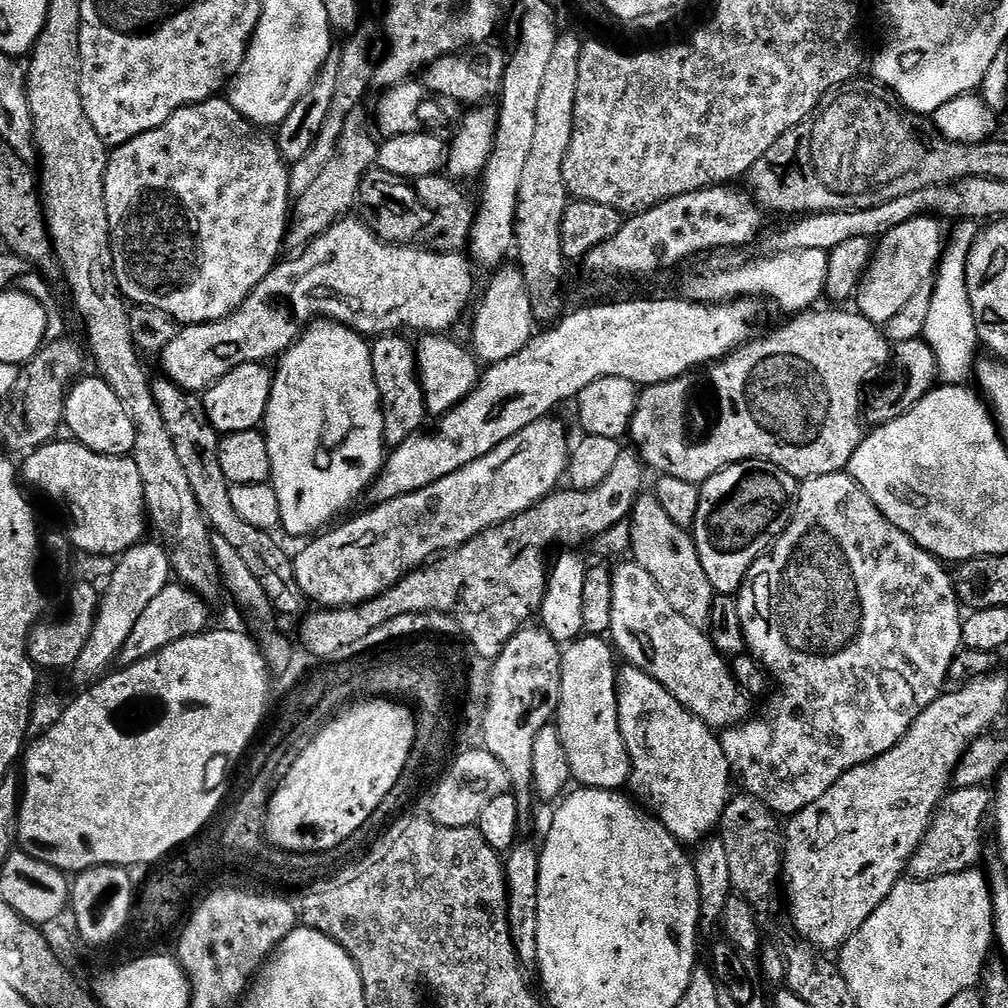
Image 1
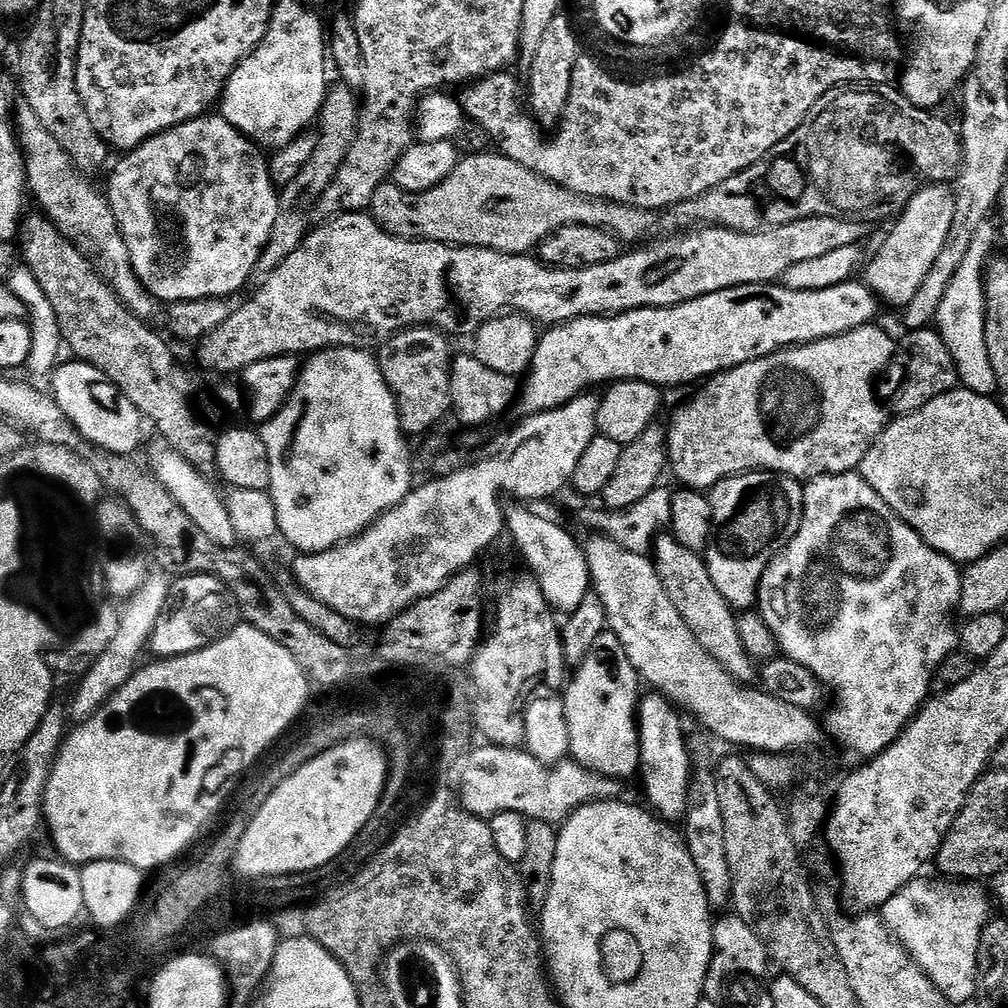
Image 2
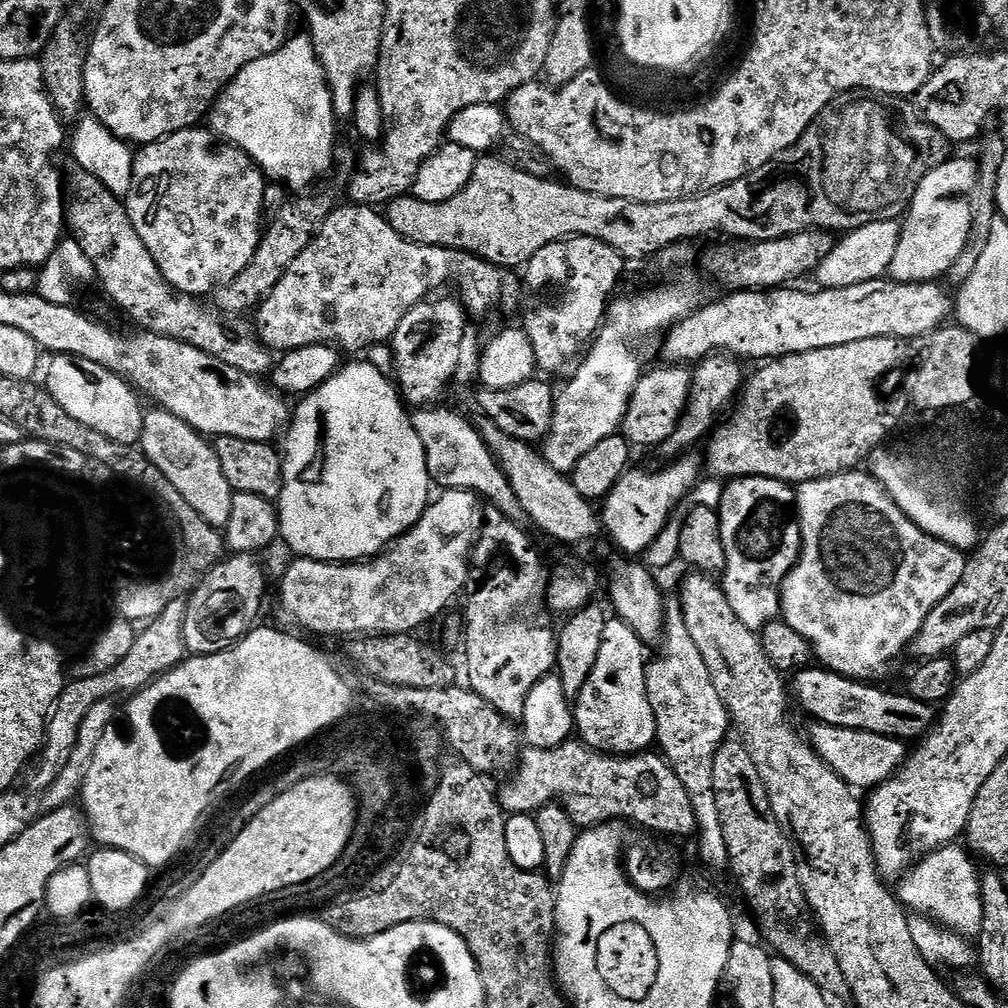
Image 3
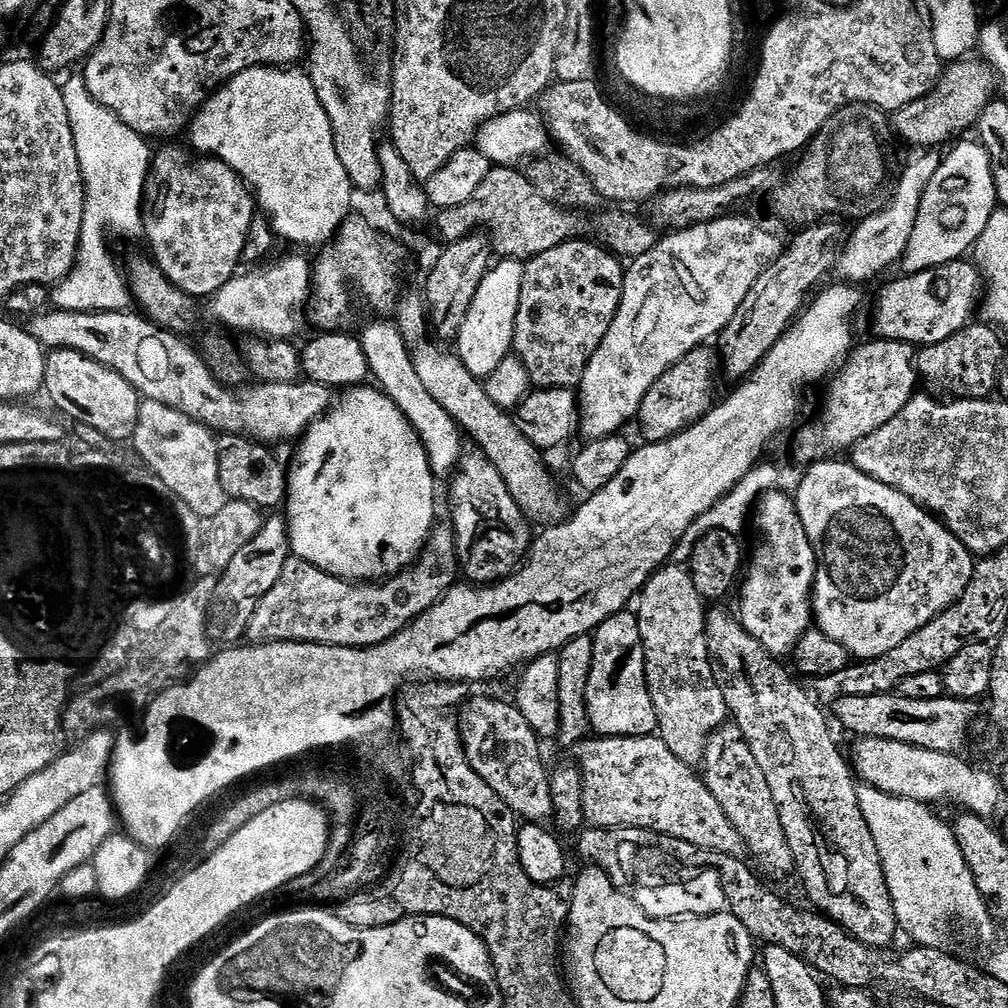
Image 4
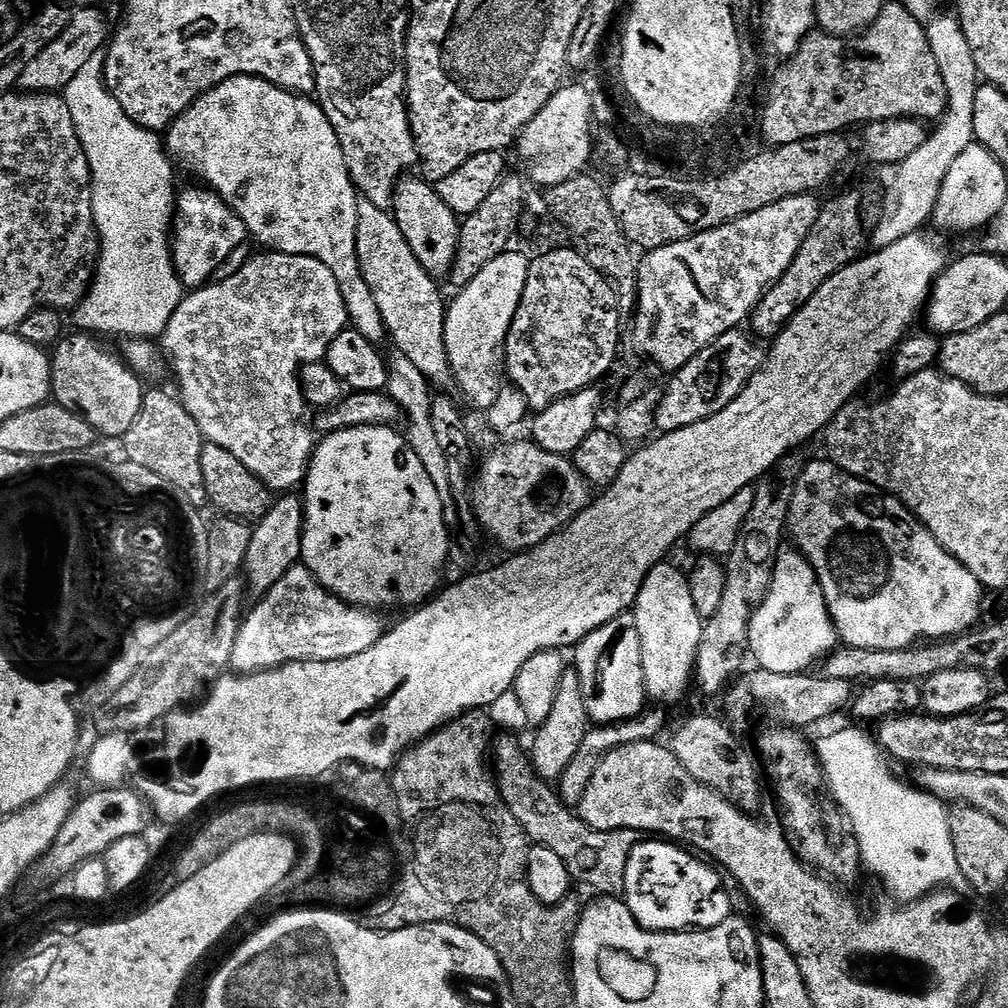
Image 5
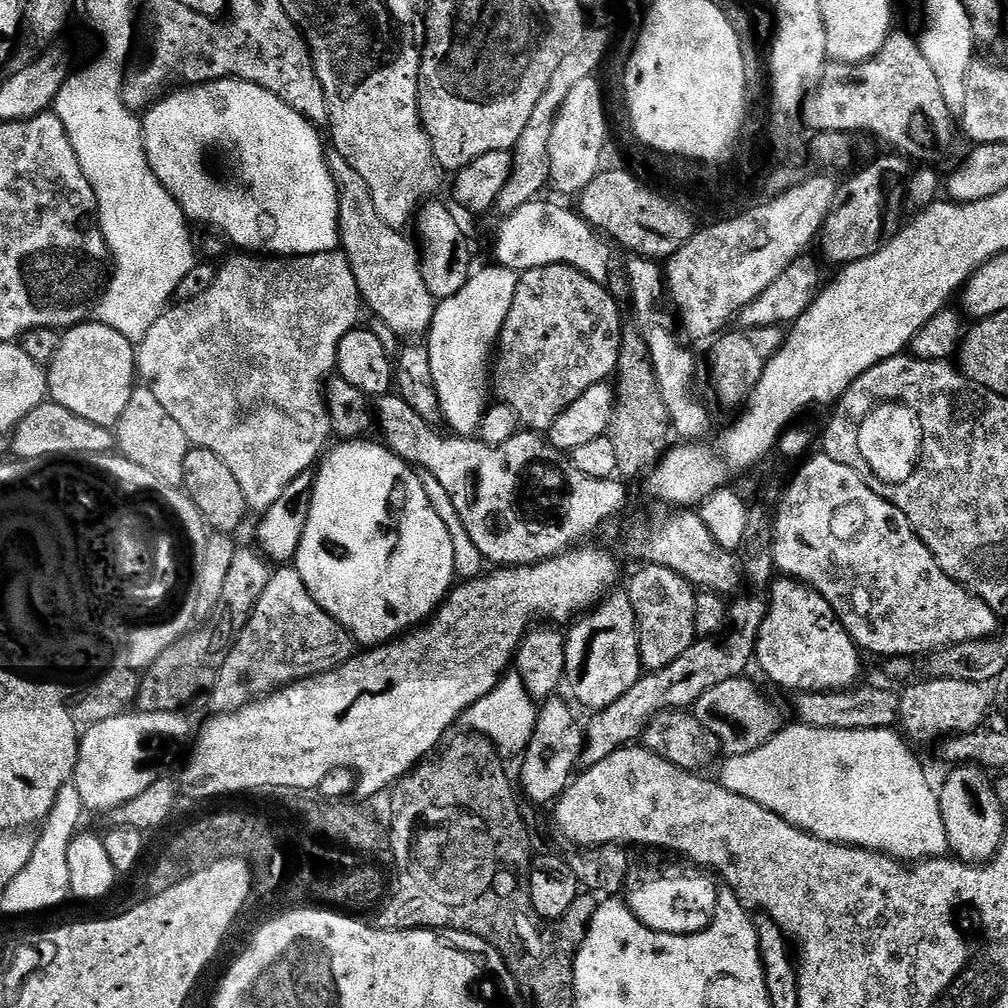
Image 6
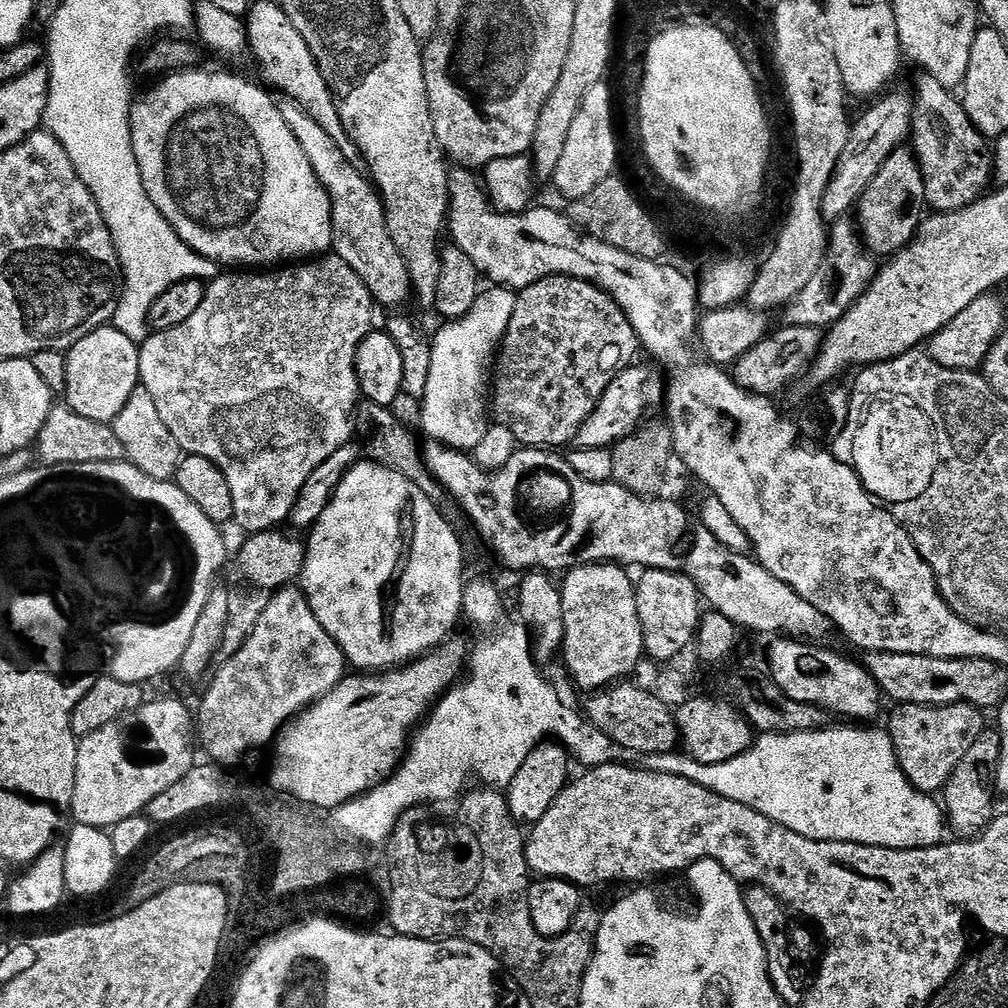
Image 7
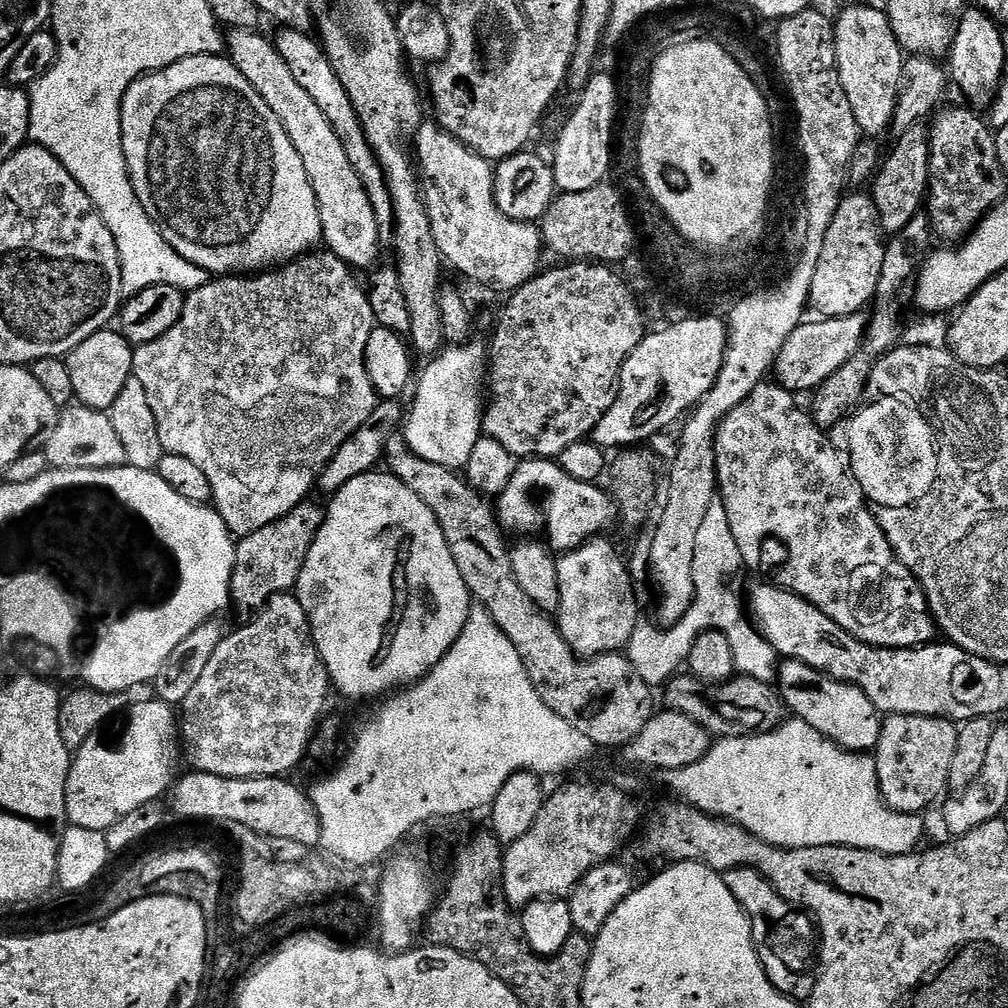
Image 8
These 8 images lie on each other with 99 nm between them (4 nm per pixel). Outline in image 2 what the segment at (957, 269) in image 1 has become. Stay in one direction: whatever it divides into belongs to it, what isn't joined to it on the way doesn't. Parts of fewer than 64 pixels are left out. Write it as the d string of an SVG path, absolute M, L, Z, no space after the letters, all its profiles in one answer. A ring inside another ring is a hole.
M991 219L984 220L975 232L966 260L958 266L957 273L950 280L950 286L947 287L934 321L937 332L955 358L961 387L971 390L972 393L991 397L999 391L994 368L990 364L989 351L985 346L984 274L989 258L993 255L991 252L994 244L998 242L998 228L992 223Z

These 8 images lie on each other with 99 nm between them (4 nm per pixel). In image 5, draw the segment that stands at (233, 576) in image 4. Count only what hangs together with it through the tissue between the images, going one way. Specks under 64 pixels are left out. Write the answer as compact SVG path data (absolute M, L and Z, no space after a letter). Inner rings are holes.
M296 494L281 495L253 527L250 550L246 550L246 558L244 559L246 588L251 595L253 592L253 597L265 596L284 577L286 570L297 567L301 563L304 555L302 550L304 502L299 495L292 495Z

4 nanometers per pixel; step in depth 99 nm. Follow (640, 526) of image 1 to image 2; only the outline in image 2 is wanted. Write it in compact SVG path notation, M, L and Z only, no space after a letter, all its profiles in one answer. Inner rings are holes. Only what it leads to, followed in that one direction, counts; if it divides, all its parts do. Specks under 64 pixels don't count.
M671 534L656 536L650 556L656 565L658 578L662 578L662 586L666 586L666 594L670 594L670 602L674 602L678 614L682 614L682 622L686 622L686 626L690 626L690 630L702 646L702 650L706 650L706 654L710 654L710 658L714 658L734 679L741 682L751 681L748 679L751 676L753 679L754 661L746 654L742 640L738 638L737 613L728 605L726 598L722 598L722 594L718 594L718 586L714 586L714 578L710 578L710 570L705 557L700 552L692 552L686 546L682 546L682 543L678 542Z

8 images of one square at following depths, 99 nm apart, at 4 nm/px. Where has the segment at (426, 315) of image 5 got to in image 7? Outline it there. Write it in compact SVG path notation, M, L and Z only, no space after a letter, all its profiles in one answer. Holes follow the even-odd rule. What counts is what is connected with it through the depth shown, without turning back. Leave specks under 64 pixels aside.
M285 99L283 103L279 105L282 118L286 126L290 126L294 138L298 138L302 154L310 160L318 182L328 192L332 203L332 248L335 255L340 256L342 262L354 270L354 274L358 274L377 305L406 303L408 295L414 292L412 280L408 277L404 259L390 238L379 192L370 183L369 177L347 160L342 150L338 150L330 134L326 134L326 130L322 130L310 114L303 112L293 100Z

